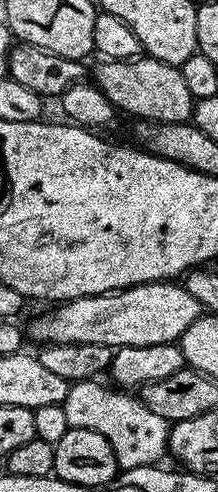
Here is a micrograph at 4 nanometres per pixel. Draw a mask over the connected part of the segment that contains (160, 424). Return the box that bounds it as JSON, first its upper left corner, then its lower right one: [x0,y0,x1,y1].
[61,378,169,472]

